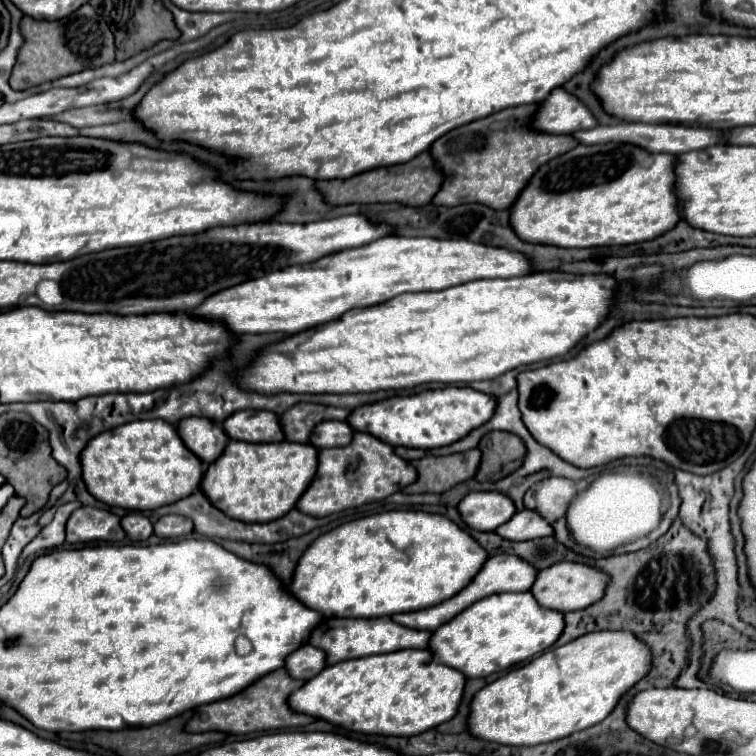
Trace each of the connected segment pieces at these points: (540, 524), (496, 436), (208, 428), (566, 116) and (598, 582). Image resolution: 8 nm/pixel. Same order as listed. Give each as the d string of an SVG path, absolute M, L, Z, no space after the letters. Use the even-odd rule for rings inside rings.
M524 508L522 512L516 512L506 524L496 528L496 534L500 534L506 540L534 540L542 536L552 536L552 526L540 518L534 510Z
M488 432L482 436L478 444L482 452L482 462L476 472L476 480L484 482L490 476L494 480L500 480L508 474L512 474L524 458L524 444L510 432Z
M184 418L178 422L176 430L182 442L186 442L186 448L204 464L214 462L228 444L222 426L208 418Z
M564 88L552 90L542 102L532 126L548 134L574 134L578 130L590 130L598 124L588 106L566 92Z
M558 562L538 572L538 578L530 592L544 608L572 612L572 610L584 610L584 606L592 606L592 602L604 598L606 586L608 586L608 574L604 574L600 568L578 564L578 562Z

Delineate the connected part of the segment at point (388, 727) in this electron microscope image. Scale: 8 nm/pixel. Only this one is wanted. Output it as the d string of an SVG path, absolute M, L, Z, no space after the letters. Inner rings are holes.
M396 650L388 654L364 656L356 660L344 660L334 666L326 666L318 676L308 680L300 690L290 696L290 706L298 712L328 720L336 726L344 726L354 732L364 734L384 734L384 736L414 736L430 728L440 726L456 716L462 702L466 678L462 672L438 664L430 650Z

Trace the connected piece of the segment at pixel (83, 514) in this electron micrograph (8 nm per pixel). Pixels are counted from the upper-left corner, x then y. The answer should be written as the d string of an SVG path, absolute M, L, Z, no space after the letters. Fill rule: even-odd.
M82 506L66 524L66 542L120 542L124 540L120 518L108 510Z

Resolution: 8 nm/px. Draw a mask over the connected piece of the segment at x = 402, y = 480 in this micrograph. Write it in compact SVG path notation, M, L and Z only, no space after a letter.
M354 432L354 438L348 446L320 450L316 476L312 478L306 492L298 498L296 508L304 510L304 514L322 518L340 510L384 500L414 480L416 470L406 460L398 458L392 446L380 442L372 434Z

